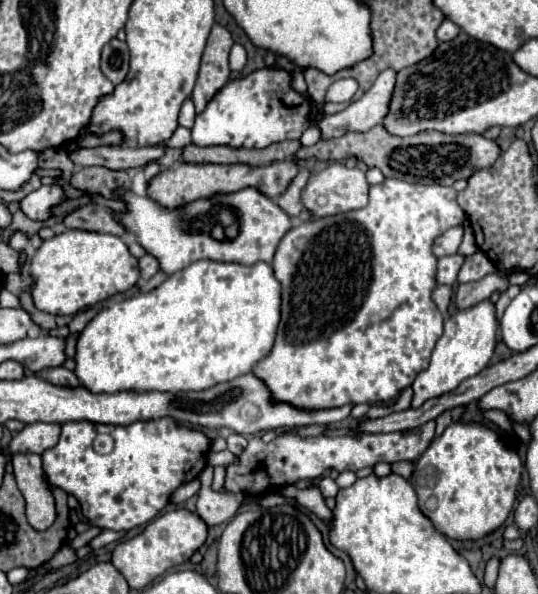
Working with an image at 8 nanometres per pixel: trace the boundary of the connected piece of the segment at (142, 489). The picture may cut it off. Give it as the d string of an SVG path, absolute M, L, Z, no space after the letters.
M168 417L128 427L70 421L62 425L60 441L42 453L42 463L48 481L74 495L92 525L128 531L152 521L176 487L202 473L208 447L210 441L202 431L182 427Z

